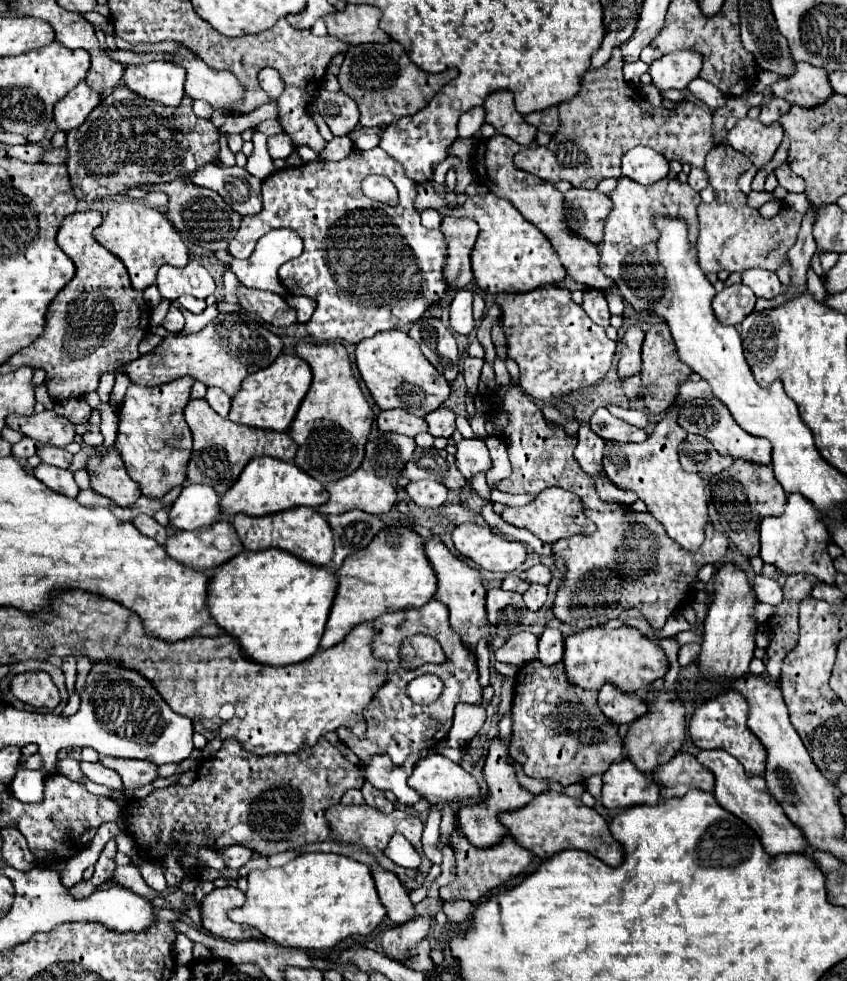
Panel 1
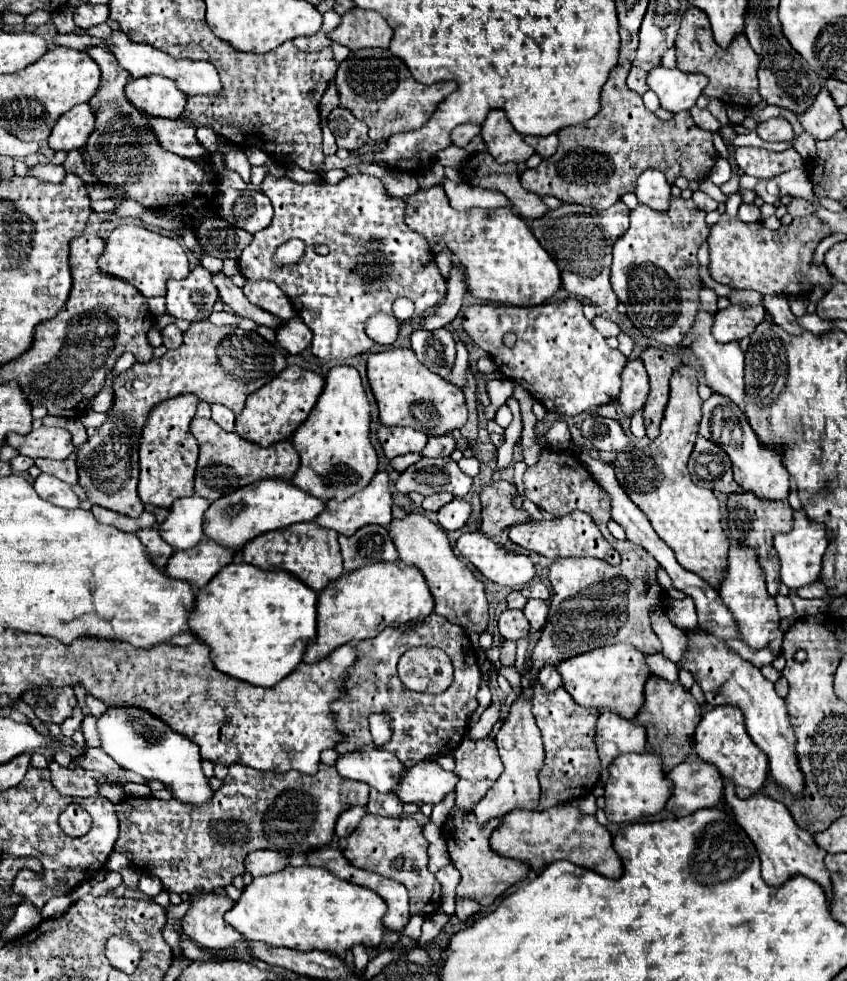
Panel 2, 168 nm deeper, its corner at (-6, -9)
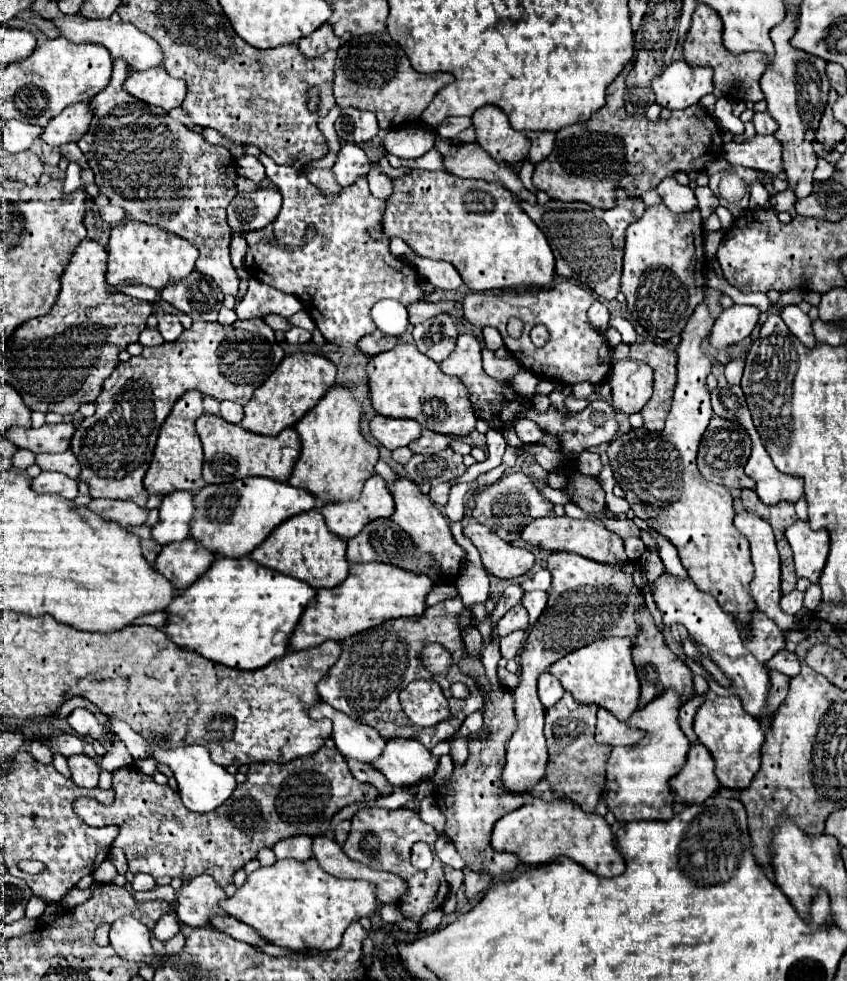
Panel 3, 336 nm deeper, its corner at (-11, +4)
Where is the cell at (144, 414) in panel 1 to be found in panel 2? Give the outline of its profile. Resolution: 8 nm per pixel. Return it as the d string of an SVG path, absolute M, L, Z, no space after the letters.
M184 394L158 404L146 422L140 442L140 482L138 494L146 504L170 508L174 500L194 494L194 472L198 460L198 442L190 434L190 422L196 414L198 398Z

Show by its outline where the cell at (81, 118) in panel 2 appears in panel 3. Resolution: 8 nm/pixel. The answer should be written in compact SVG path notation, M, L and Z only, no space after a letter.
M87 103L69 105L67 109L63 109L63 113L49 121L49 125L43 129L41 139L53 147L79 141L87 133L91 119L93 113Z

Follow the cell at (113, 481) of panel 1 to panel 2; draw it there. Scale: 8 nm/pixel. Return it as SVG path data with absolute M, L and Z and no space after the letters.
M192 322L190 328L184 332L184 342L176 350L168 350L162 358L152 358L150 362L142 364L136 362L132 368L126 372L118 374L114 378L114 404L112 412L108 412L106 422L96 428L96 432L80 446L76 448L76 464L78 464L78 476L80 476L80 486L86 490L88 500L96 506L138 518L144 512L144 504L138 496L138 474L140 474L140 464L138 464L138 442L142 438L142 430L146 426L146 418L150 410L174 396L180 394L194 394L200 400L208 404L224 404L230 408L234 414L240 414L244 408L246 398L260 390L264 384L268 384L272 378L276 378L282 370L286 368L286 358L270 344L266 342L260 334L256 332L246 332L242 328L218 328L212 322Z

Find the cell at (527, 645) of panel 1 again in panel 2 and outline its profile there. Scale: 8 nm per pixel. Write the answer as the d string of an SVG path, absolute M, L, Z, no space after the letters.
M504 640L500 648L500 664L502 666L512 666L516 660L516 642L514 640Z

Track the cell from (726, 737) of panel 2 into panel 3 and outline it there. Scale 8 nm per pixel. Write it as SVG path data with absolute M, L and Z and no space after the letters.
M737 695L707 699L699 707L693 727L695 727L695 735L711 751L711 755L713 755L713 759L717 763L717 777L719 777L721 785L729 787L729 789L745 789L751 783L751 779L757 775L759 767L761 767L761 747L765 743L765 733L763 733L761 723L741 707L741 699Z

